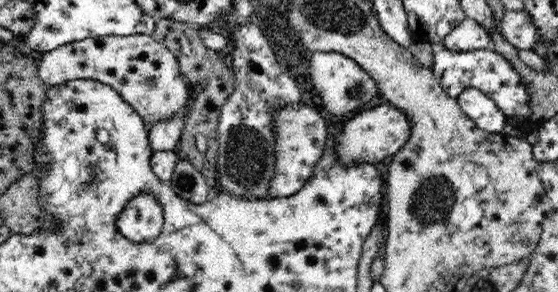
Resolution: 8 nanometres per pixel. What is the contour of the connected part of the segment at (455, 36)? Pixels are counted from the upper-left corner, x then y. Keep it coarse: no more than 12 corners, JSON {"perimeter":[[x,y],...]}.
{"perimeter":[[465,18],[441,41],[451,51],[491,48],[478,20]]}

